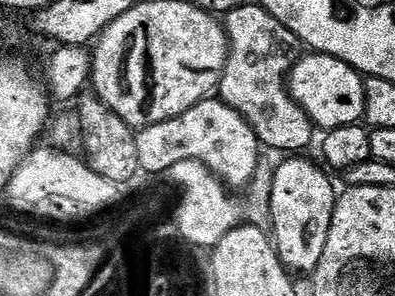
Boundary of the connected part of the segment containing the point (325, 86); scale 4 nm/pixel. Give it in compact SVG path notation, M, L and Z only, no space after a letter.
M304 54L299 64L291 70L289 90L297 105L310 117L316 128L324 132L341 125L353 125L365 113L365 79L345 61L332 55Z

